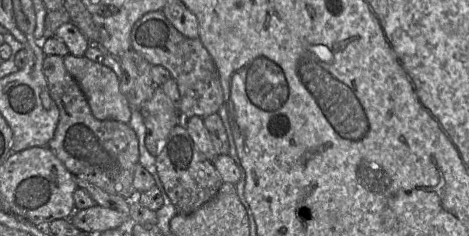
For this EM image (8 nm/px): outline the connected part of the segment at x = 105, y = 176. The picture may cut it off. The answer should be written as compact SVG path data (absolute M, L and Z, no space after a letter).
M46 55L43 73L49 94L59 109L58 124L48 147L74 176L110 194L135 199L140 193L133 186L134 170L139 164L139 142L135 131L127 123L94 117L85 94L66 70L62 56Z

